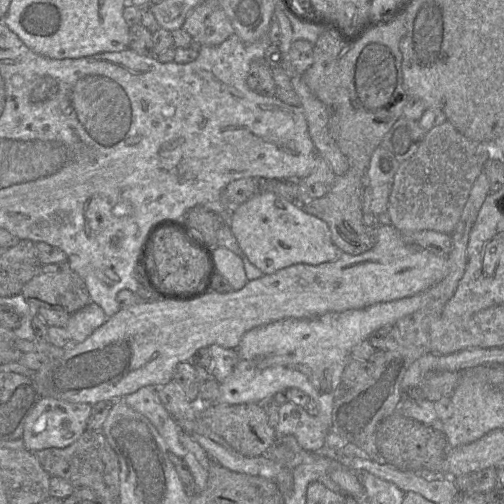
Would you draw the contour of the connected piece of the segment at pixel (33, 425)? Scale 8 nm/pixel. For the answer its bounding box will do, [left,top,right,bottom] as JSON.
[23,397,92,452]

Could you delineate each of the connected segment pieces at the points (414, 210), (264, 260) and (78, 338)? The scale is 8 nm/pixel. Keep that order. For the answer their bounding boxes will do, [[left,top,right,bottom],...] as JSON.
[[387,120,493,235],[229,192,342,275],[65,302,107,343]]

